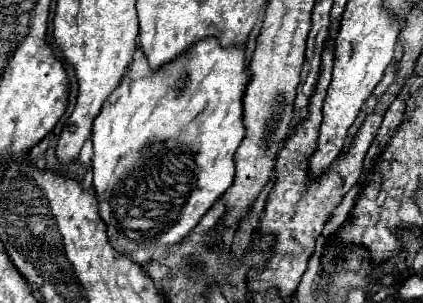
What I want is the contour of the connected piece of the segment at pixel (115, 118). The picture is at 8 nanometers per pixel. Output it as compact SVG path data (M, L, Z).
M210 38L210 40L202 40L198 42L194 48L190 48L192 52L184 54L182 58L174 60L172 64L160 68L158 72L152 72L148 68L148 62L144 56L136 56L136 60L130 64L128 74L124 76L122 84L106 98L100 114L94 120L92 126L92 142L94 142L94 156L92 156L92 172L94 172L94 192L100 204L100 216L106 224L106 232L108 232L108 240L112 244L112 248L120 254L126 254L134 264L144 266L152 260L154 252L158 246L174 246L178 242L182 242L192 230L194 226L200 222L200 218L214 206L214 202L232 186L234 180L234 152L238 148L238 144L244 138L244 124L242 124L242 96L248 84L248 70L246 70L246 52L242 46L236 48L222 48L218 44L218 40Z

